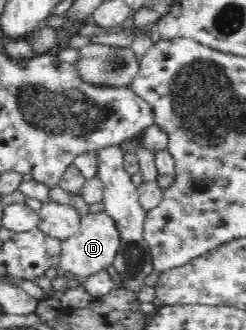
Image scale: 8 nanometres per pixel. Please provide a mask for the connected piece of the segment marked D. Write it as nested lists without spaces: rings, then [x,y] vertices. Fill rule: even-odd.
[[[90,212],[86,217],[82,217],[79,232],[61,243],[58,264],[64,271],[86,279],[112,265],[120,247],[122,247],[122,243],[119,229],[112,217],[106,212]]]

